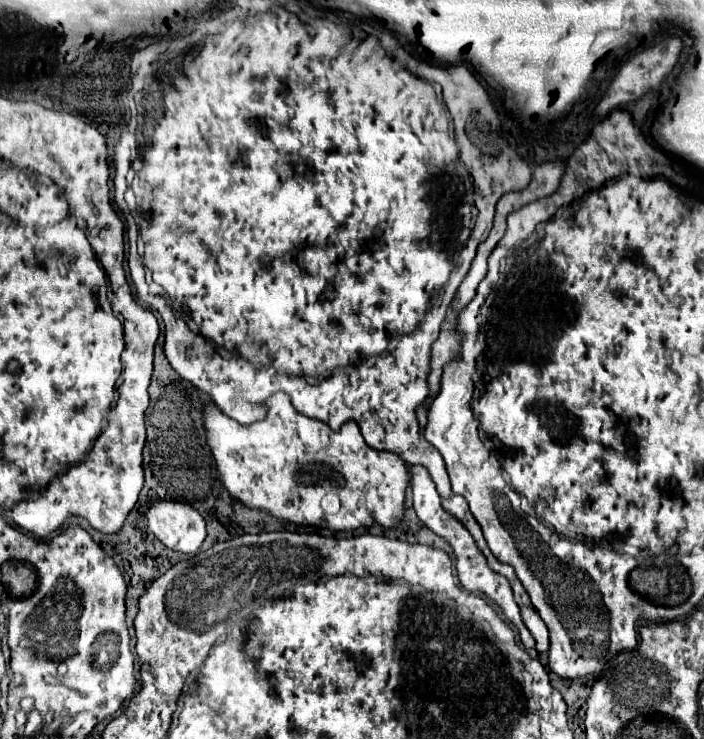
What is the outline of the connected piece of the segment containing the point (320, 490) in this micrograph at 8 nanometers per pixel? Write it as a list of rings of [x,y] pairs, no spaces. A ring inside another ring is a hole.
[[[278,392],[270,396],[264,402],[264,406],[268,408],[268,414],[264,420],[256,422],[256,426],[242,426],[236,420],[222,416],[222,412],[216,406],[206,404],[202,408],[206,424],[204,426],[206,444],[210,446],[212,456],[216,460],[218,480],[234,500],[240,500],[244,506],[252,510],[268,512],[270,516],[284,522],[292,522],[298,526],[313,526],[330,532],[348,532],[372,524],[380,524],[384,528],[396,528],[396,522],[400,522],[404,516],[406,488],[410,484],[410,468],[400,456],[370,448],[364,442],[356,422],[348,422],[338,432],[334,432],[330,430],[328,424],[300,414],[292,406],[288,394]],[[308,464],[324,464],[334,472],[340,472],[346,478],[346,488],[323,486],[319,482],[310,484],[300,482],[300,473]]]

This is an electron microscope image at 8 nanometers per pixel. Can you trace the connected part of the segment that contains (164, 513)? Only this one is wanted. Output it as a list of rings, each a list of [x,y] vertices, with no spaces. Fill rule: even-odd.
[[[158,500],[146,512],[150,532],[168,548],[182,554],[196,554],[206,538],[206,522],[186,502]]]

